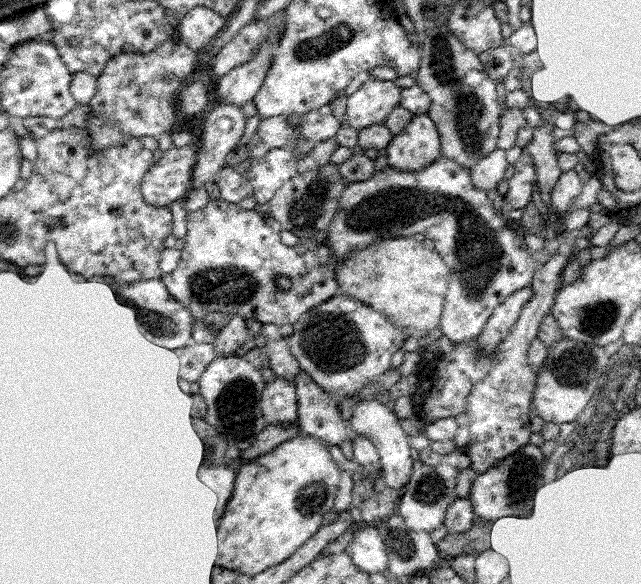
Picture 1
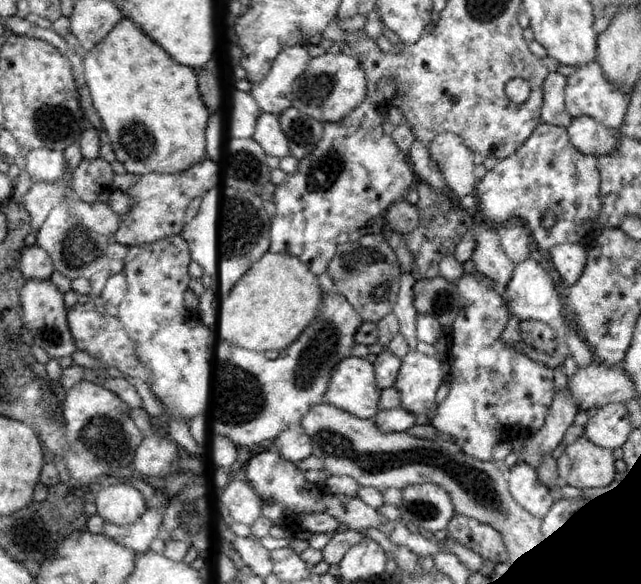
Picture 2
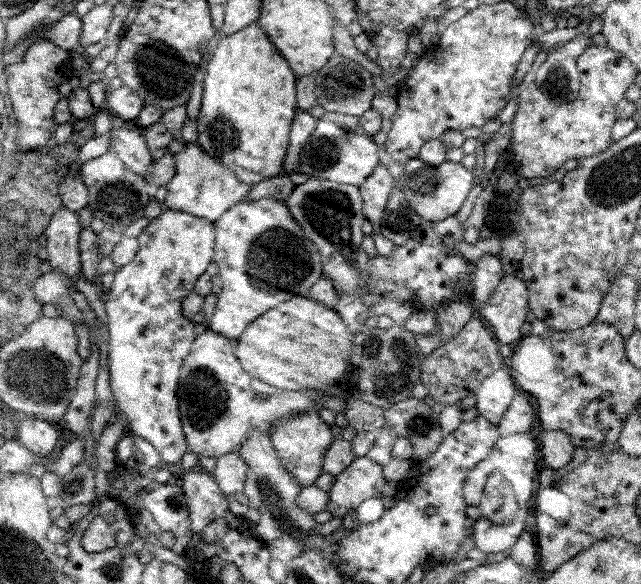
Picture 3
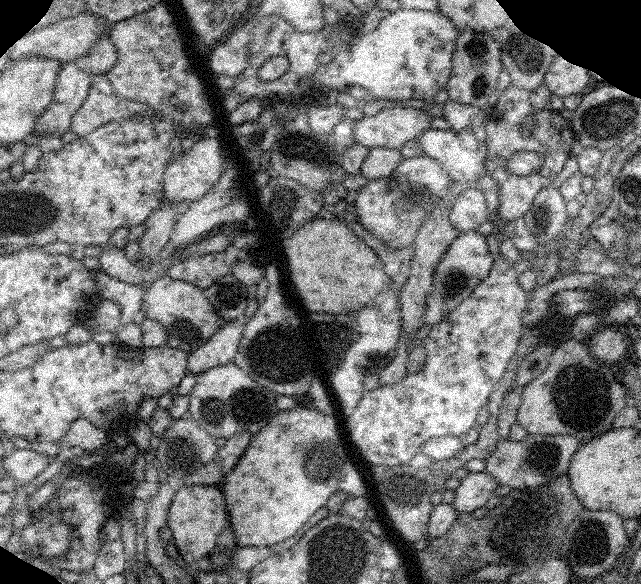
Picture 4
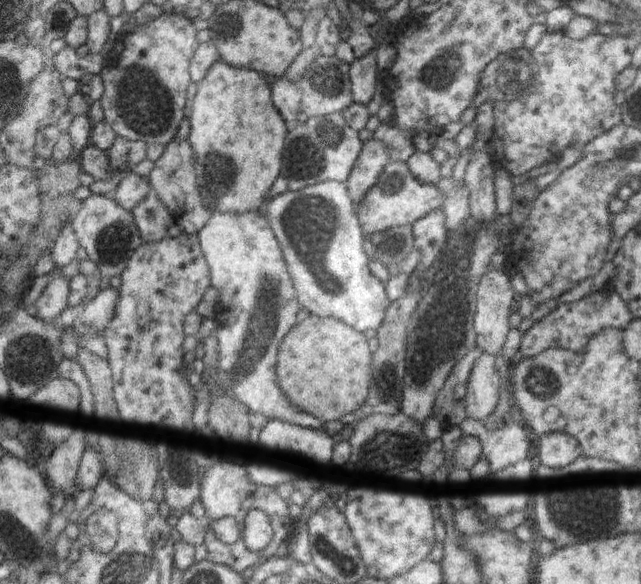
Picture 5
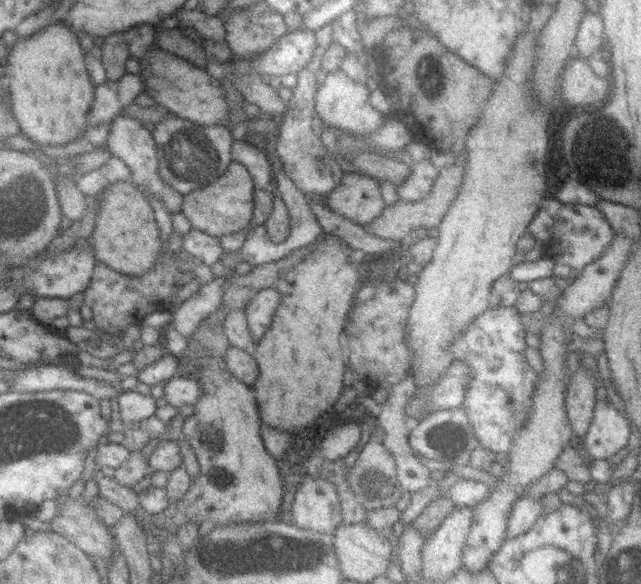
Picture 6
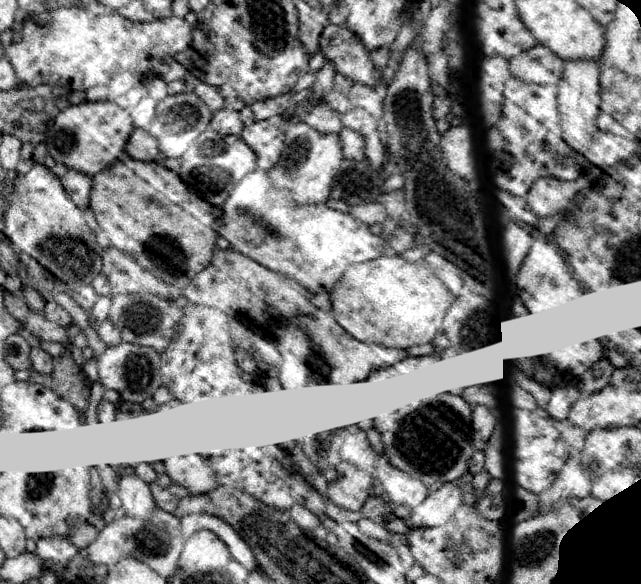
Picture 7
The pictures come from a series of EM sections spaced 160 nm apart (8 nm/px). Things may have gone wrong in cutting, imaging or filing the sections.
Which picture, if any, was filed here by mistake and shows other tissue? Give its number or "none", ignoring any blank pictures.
6

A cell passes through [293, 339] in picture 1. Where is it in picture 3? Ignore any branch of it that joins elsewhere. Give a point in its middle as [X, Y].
[265, 259]

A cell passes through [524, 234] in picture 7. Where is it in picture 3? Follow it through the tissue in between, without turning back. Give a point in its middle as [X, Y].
[519, 419]

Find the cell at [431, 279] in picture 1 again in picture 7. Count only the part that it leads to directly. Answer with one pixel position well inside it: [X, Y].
[394, 302]

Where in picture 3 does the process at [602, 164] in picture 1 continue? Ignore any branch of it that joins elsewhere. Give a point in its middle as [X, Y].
[107, 583]

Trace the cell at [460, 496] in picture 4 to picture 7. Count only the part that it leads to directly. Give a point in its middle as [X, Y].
[135, 495]

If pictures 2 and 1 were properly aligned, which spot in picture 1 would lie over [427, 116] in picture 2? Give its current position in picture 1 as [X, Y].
[141, 224]

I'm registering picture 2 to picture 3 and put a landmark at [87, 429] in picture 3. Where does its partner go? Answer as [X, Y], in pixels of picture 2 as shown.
[170, 472]

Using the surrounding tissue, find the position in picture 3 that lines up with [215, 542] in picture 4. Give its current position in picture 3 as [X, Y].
[266, 23]

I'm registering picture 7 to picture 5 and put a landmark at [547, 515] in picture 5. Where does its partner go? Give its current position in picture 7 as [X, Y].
[635, 335]

